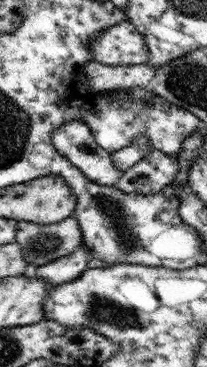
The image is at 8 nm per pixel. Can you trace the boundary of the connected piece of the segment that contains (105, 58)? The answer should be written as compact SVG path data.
M126 20L102 30L88 46L91 61L106 66L136 66L148 63L146 42Z

